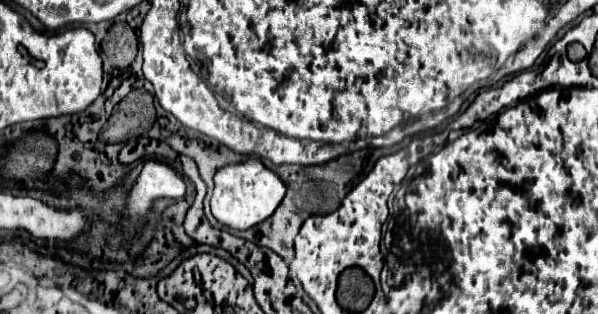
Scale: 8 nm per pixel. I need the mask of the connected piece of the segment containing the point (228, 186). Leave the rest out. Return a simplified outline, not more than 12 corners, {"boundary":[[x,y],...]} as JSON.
{"boundary":[[259,160],[215,174],[211,212],[233,230],[269,218],[285,184]]}

